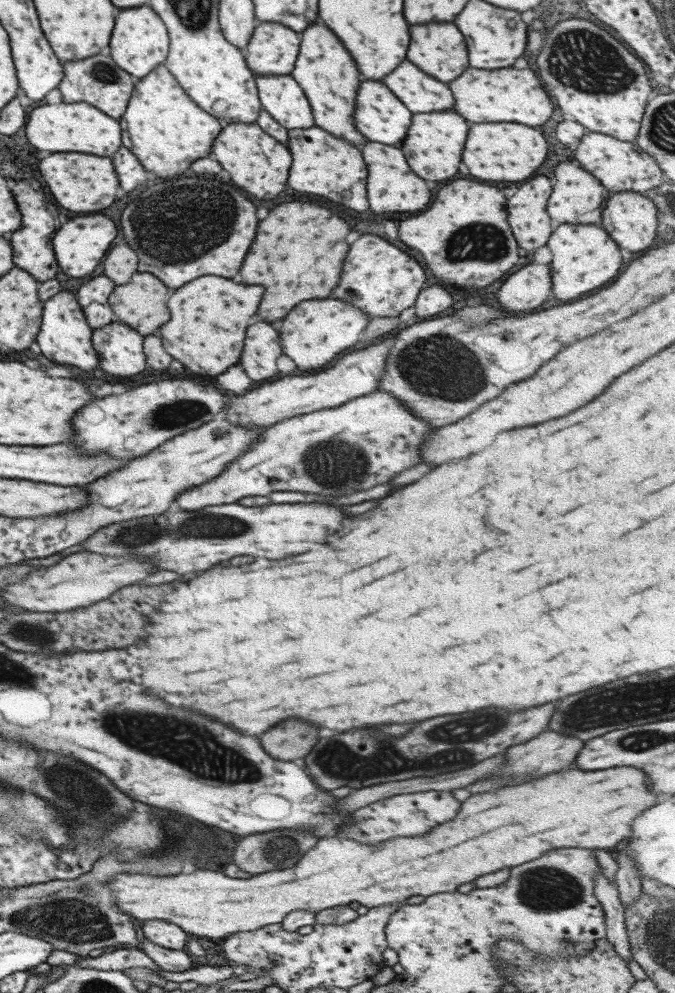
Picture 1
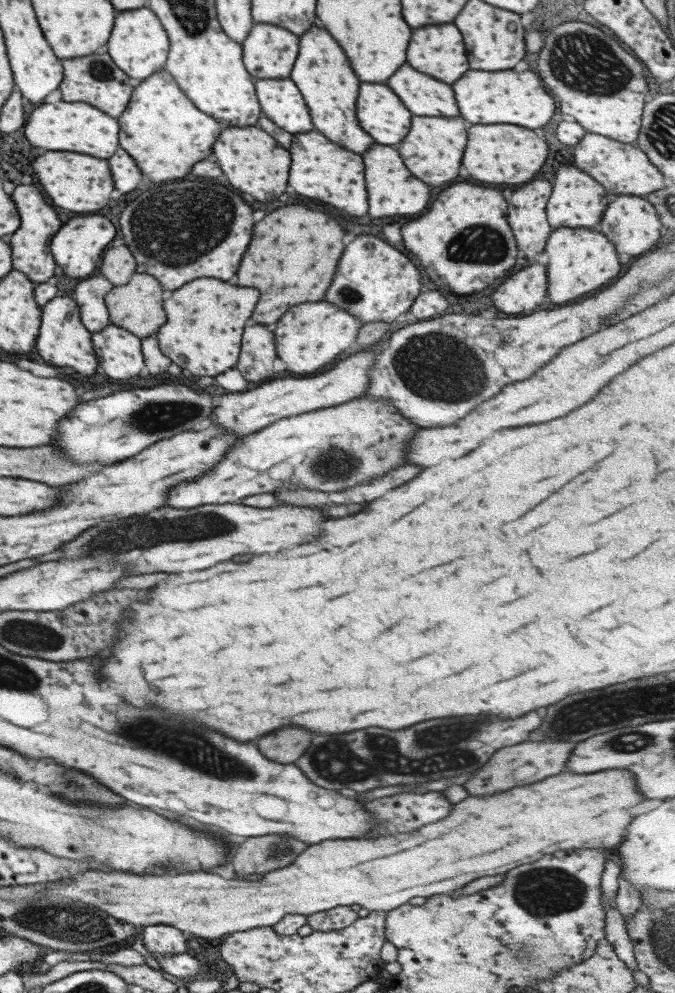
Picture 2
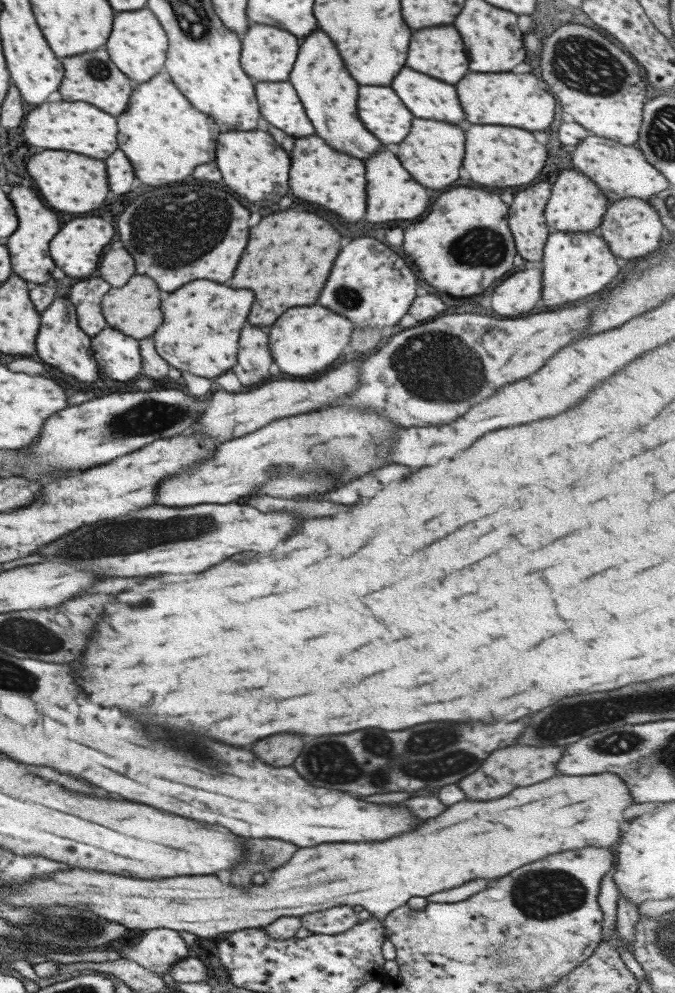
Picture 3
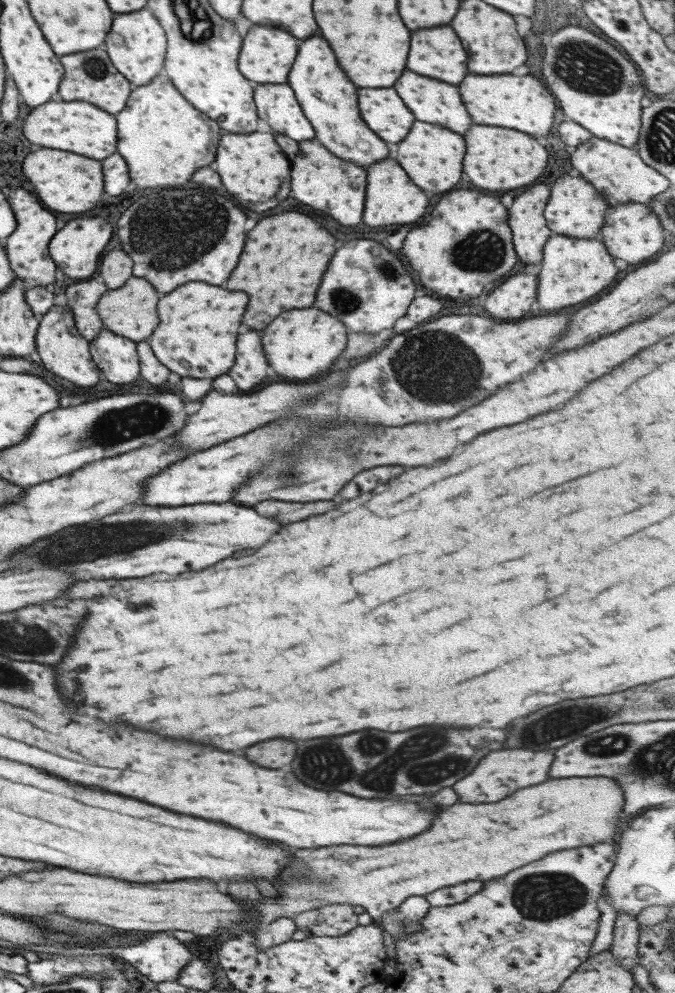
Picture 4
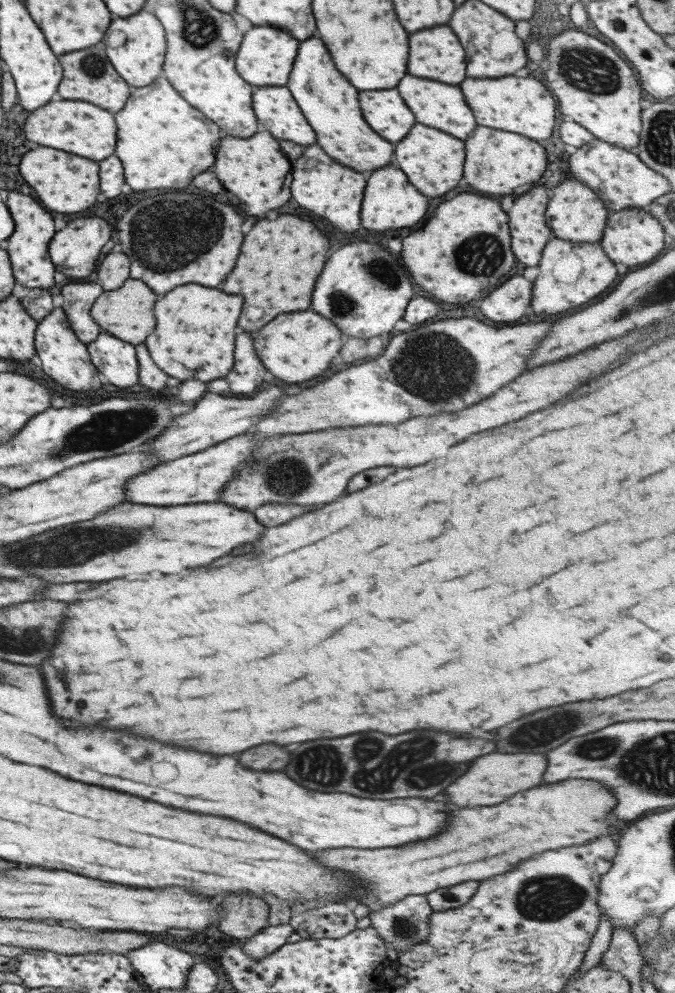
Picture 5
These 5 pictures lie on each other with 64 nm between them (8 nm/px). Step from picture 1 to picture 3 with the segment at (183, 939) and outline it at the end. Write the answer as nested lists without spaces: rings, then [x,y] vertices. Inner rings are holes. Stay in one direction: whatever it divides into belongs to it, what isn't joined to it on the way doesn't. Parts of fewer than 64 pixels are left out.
[[[167,928],[143,931],[143,938],[135,946],[122,947],[118,954],[160,977],[169,975],[175,962],[179,964],[179,960],[189,957],[181,936]]]

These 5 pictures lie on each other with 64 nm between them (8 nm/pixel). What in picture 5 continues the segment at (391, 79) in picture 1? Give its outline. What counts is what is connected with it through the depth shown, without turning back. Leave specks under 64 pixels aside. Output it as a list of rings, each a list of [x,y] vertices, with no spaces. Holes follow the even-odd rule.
[[[405,74],[395,88],[397,88],[399,96],[403,98],[405,106],[413,112],[417,122],[431,126],[431,128],[437,128],[437,130],[443,130],[459,140],[465,140],[467,134],[475,128],[475,120],[471,116],[471,110],[467,108],[457,86],[449,86],[449,84],[441,84],[441,82],[415,78],[415,76]]]

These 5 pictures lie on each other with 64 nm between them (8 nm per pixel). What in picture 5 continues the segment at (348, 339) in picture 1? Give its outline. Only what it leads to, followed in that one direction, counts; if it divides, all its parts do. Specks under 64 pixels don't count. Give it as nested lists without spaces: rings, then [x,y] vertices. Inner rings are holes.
[[[303,310],[295,314],[279,314],[261,330],[255,332],[255,352],[261,364],[271,372],[277,382],[285,385],[297,384],[319,376],[329,368],[338,356],[344,337],[339,334],[339,328],[333,326],[331,320],[313,314],[313,310]]]

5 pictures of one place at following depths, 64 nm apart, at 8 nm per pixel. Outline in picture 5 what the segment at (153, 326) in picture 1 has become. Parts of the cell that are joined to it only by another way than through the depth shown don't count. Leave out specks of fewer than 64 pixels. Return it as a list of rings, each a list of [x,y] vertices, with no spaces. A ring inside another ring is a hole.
[[[128,278],[115,290],[103,291],[89,309],[91,318],[100,326],[101,332],[109,333],[123,342],[138,345],[144,342],[155,326],[153,318],[155,294],[143,286],[143,282]]]

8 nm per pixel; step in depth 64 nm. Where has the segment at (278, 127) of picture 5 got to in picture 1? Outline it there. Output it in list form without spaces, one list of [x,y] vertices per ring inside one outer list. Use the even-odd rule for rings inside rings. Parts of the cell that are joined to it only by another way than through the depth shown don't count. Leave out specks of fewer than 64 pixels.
[[[290,74],[257,75],[254,83],[261,109],[285,130],[306,129],[314,125],[307,97]]]

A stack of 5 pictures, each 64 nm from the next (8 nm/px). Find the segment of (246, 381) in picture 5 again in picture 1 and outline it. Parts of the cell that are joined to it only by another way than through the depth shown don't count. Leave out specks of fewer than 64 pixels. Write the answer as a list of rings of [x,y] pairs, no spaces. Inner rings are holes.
[[[267,322],[251,324],[245,332],[245,346],[241,352],[241,366],[251,380],[265,380],[277,374],[275,360],[281,356],[277,330]]]

